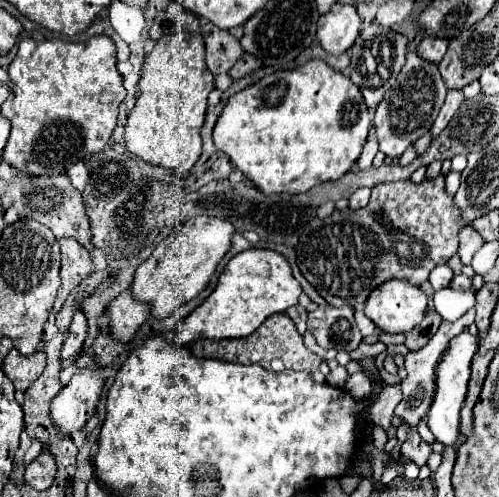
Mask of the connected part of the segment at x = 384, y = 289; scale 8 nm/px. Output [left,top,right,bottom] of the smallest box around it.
[364,281,426,333]

